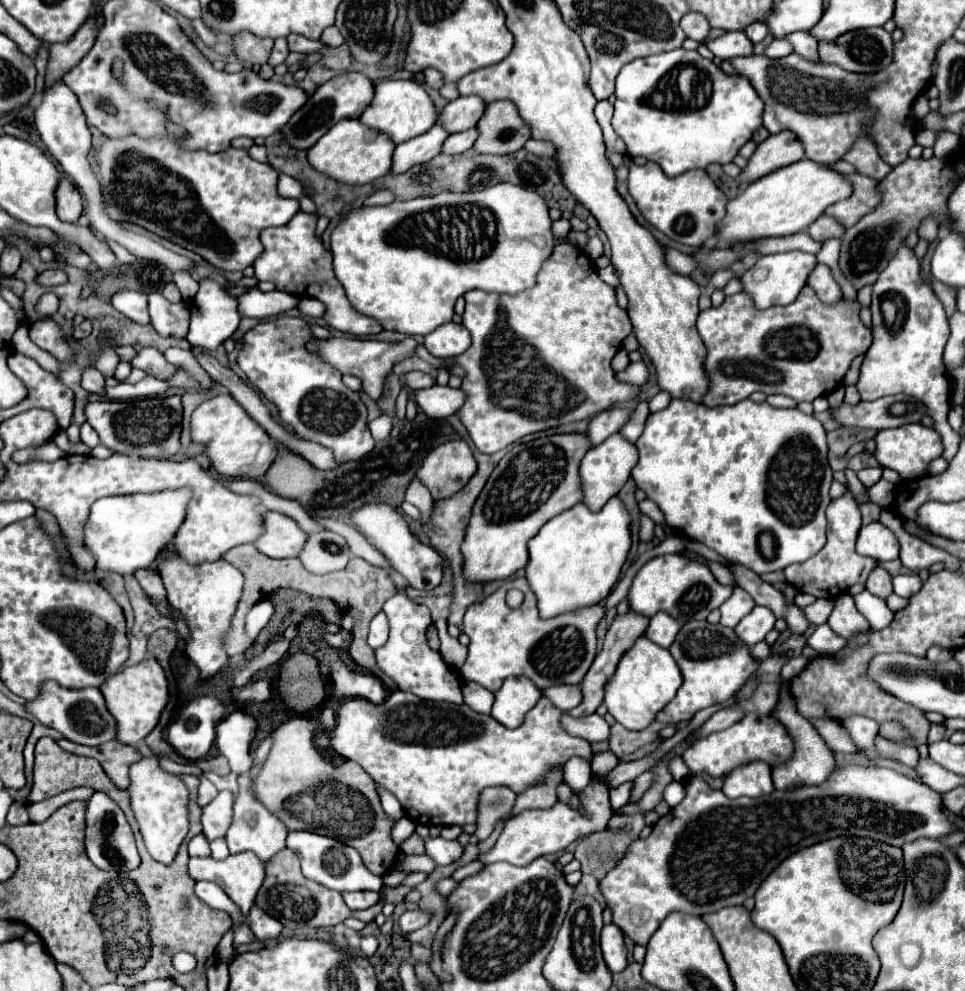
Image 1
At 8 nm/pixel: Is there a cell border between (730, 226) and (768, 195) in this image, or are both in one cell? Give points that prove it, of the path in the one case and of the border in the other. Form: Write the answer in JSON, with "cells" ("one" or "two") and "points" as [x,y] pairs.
{"cells":"one","points":[[749,214]]}

